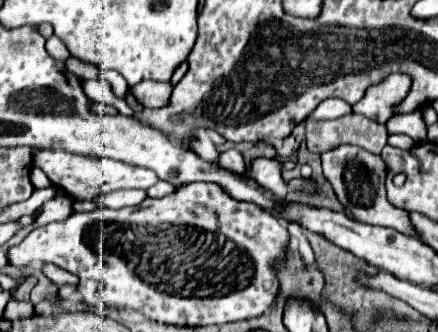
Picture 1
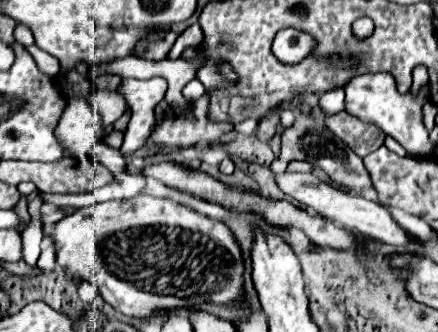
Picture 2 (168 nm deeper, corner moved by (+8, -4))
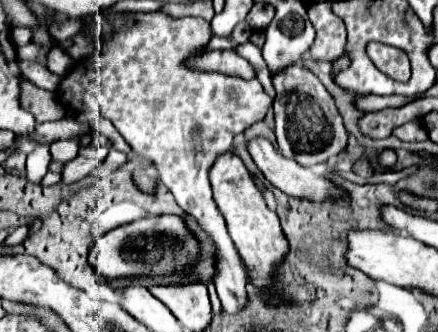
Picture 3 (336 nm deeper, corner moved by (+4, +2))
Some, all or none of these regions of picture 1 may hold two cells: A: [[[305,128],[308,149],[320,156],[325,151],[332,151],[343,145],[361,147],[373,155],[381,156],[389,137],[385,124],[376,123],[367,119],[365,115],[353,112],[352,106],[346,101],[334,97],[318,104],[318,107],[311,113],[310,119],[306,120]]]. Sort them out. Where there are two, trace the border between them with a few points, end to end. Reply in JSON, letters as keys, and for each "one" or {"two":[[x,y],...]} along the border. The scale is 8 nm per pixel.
{"A":{"two":[[353,112],[330,120],[310,119]]}}

